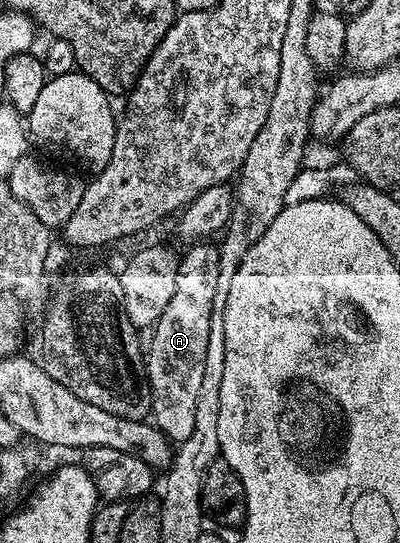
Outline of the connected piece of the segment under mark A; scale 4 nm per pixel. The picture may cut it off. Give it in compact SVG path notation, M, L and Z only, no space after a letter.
M194 242L189 245L190 248L186 253L181 253L178 262L178 273L176 274L176 290L172 294L172 298L168 302L168 306L164 306L164 314L160 314L158 323L154 325L152 331L149 333L150 344L148 340L148 347L144 352L144 359L146 362L146 380L150 383L150 411L152 413L152 423L155 428L162 431L167 440L171 442L181 442L186 440L192 434L192 430L196 427L196 397L200 395L200 385L204 378L204 357L208 354L208 330L212 322L212 302L216 294L216 282L220 278L220 254L217 247L210 242Z

